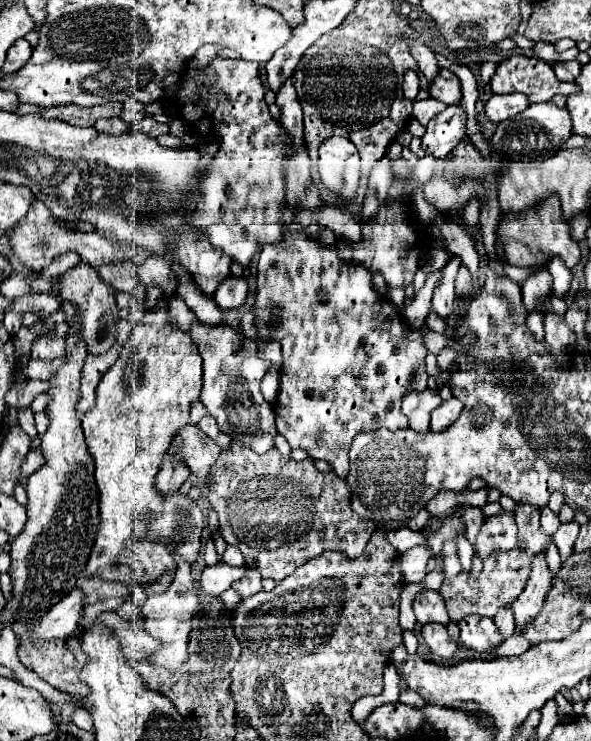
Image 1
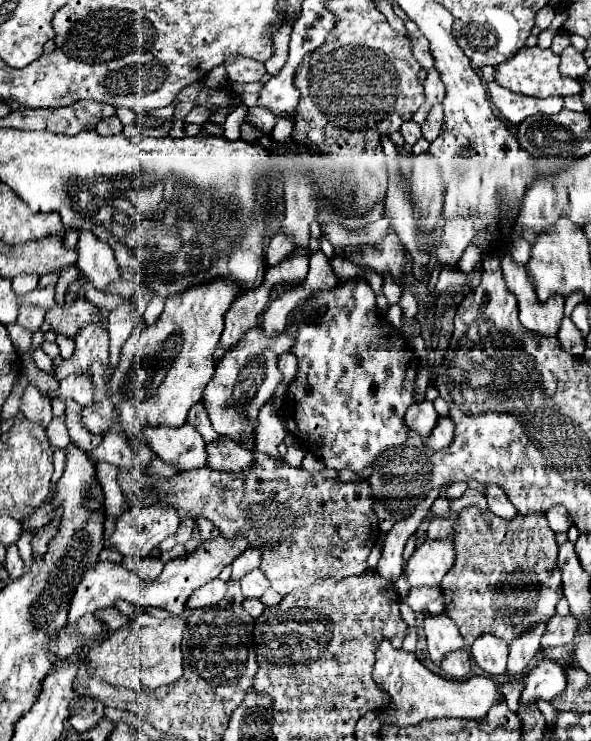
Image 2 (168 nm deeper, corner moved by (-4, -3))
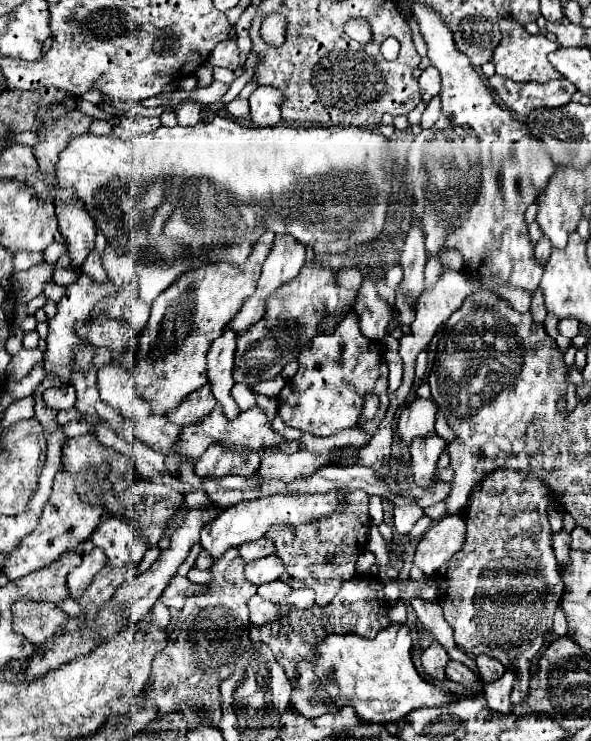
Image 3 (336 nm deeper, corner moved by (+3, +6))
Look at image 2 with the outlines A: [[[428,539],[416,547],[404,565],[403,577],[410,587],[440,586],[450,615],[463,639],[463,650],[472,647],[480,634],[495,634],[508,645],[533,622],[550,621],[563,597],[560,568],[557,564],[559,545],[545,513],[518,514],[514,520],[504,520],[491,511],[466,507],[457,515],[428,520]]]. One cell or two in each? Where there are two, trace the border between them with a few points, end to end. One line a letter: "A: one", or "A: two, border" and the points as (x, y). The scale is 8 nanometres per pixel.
A: two, border (428, 539), (445, 536), (452, 542), (454, 561), (441, 578), (440, 585)

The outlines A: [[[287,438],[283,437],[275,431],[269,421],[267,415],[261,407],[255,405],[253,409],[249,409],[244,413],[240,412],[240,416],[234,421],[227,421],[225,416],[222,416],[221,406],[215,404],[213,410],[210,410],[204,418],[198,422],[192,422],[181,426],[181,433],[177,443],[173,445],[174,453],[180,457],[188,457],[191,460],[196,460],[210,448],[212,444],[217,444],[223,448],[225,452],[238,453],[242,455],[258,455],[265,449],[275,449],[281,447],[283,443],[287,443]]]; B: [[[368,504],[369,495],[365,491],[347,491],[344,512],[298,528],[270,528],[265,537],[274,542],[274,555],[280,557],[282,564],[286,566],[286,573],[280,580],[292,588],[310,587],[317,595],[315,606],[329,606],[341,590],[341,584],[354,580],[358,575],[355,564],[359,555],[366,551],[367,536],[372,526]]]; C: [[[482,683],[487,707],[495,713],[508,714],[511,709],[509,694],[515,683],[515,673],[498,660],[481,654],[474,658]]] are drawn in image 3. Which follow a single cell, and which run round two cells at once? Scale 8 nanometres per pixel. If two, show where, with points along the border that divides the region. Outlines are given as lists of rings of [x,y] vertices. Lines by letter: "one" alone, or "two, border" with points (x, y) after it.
A: one
B: one
C: two, border (506, 669), (497, 680), (483, 685)

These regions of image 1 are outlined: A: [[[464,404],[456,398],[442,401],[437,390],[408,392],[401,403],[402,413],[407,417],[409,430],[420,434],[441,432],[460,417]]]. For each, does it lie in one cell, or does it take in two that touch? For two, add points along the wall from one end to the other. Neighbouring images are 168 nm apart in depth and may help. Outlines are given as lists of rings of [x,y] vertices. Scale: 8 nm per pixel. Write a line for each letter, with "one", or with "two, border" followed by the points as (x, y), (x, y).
A: two, border (443, 402), (430, 414), (429, 431)

